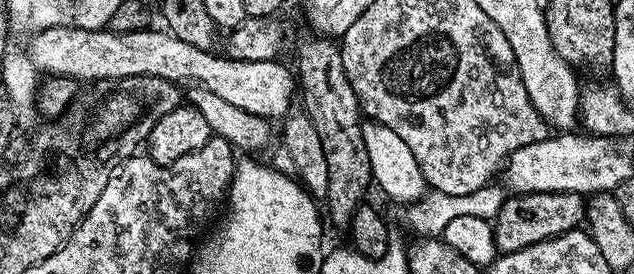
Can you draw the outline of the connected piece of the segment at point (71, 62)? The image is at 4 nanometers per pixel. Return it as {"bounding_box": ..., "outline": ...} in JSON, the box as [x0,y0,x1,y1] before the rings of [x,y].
{"bounding_box":[29,27,295,120],"outline":[[[74,27],[41,29],[30,37],[29,55],[40,73],[51,72],[47,74],[55,78],[70,78],[76,82],[120,80],[134,76],[156,76],[176,82],[192,80],[192,85],[208,88],[213,94],[220,95],[225,102],[230,102],[247,113],[262,116],[265,120],[279,120],[290,113],[295,74],[281,60],[233,60],[226,55],[191,46],[167,30],[157,31],[113,33]]]}

